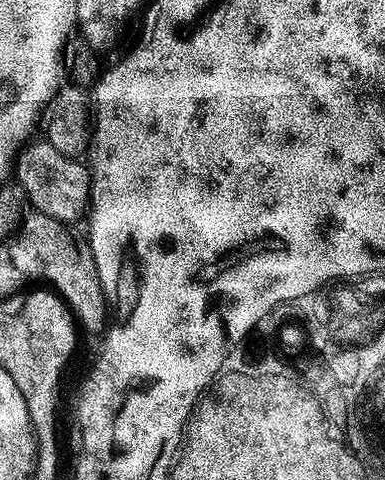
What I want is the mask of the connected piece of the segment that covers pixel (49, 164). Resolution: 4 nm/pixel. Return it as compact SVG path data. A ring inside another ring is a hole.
M46 141L34 143L26 146L17 160L19 183L28 201L35 206L38 214L53 217L53 221L68 225L76 225L82 219L84 222L91 205L91 172L88 164L57 153L57 149Z

